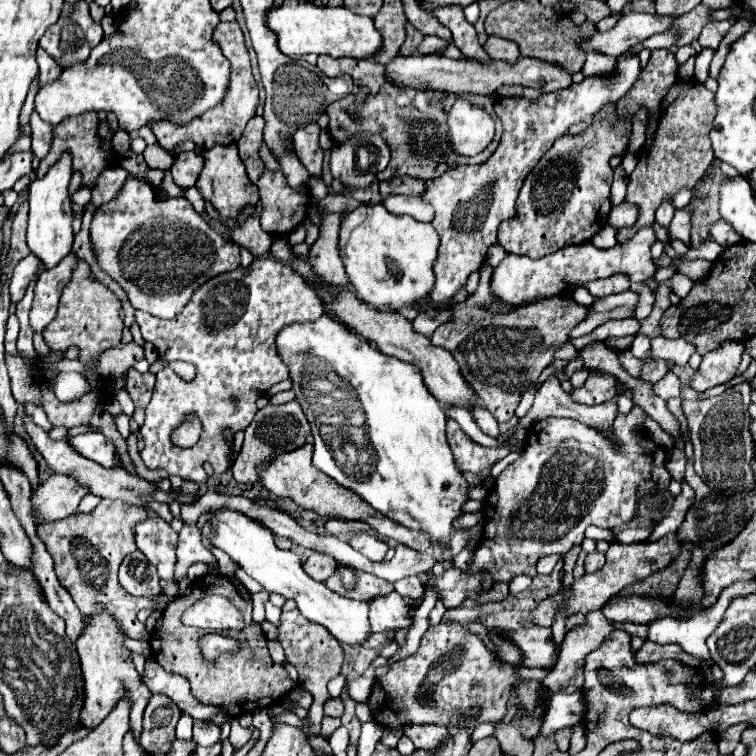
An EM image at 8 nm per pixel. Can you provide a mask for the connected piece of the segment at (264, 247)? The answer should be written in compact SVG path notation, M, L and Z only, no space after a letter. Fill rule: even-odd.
M249 218L238 228L229 229L231 239L245 246L253 256L263 256L271 248L271 236L259 226L259 218Z

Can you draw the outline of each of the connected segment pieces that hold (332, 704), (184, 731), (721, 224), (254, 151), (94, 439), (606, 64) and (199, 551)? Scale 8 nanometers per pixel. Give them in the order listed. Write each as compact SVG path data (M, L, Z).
M329 698L325 704L325 716L341 716L343 714L343 702L341 698Z
M183 712L177 722L177 738L191 738L191 728L193 728L193 718L191 714Z
M719 220L711 226L711 236L719 244L723 244L723 248L739 244L739 234L735 234L735 228L731 228L731 224L727 224L725 220Z
M255 116L249 120L241 140L237 142L237 148L239 148L239 156L241 160L245 162L247 166L247 176L249 180L255 184L261 174L265 172L265 164L259 156L259 148L263 144L263 128L265 128L265 120L261 116Z
M85 432L85 434L71 436L69 444L71 448L75 448L75 452L79 452L87 460L93 460L105 468L115 466L113 444L101 432Z
M589 52L587 54L587 62L583 66L583 74L591 76L591 74L609 74L615 68L615 58L611 56L603 56L601 52Z
M185 524L183 530L179 532L179 546L177 546L177 574L175 580L181 580L187 576L187 568L193 562L205 562L209 566L209 574L221 574L217 558L203 546L201 542L201 530L199 524Z

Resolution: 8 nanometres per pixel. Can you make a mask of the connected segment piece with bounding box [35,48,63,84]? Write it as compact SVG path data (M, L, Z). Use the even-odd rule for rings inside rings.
M37 48L37 64L39 64L39 84L47 82L47 78L59 78L59 74L63 72L63 68L59 68L59 64L55 64L55 60L43 50Z

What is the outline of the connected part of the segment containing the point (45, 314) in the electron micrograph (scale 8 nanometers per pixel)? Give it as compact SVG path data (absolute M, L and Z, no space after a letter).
M69 254L63 258L55 268L43 270L37 284L35 284L35 300L31 308L31 328L35 332L41 332L57 314L59 298L63 294L65 284L71 282L75 264L79 262L77 254Z

